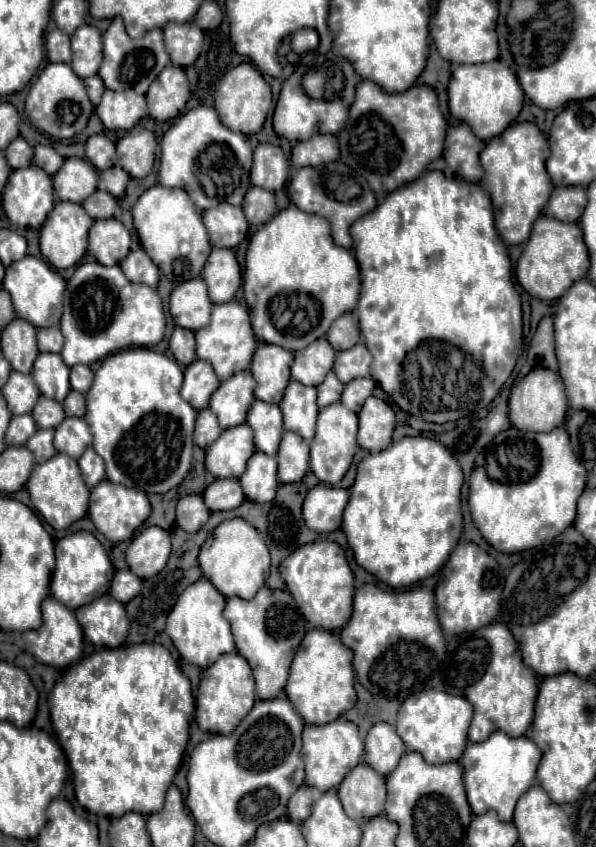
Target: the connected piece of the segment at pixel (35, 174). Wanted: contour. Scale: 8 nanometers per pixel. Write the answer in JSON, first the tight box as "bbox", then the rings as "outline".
{"bbox":[3,165,53,229],"outline":[[[37,165],[15,169],[3,189],[3,211],[11,225],[39,229],[53,209],[51,177]]]}

